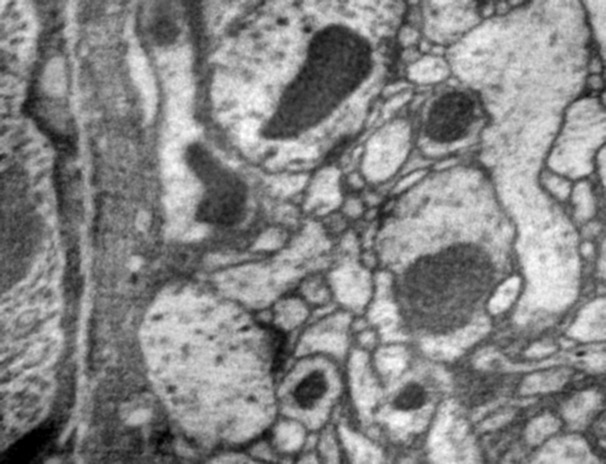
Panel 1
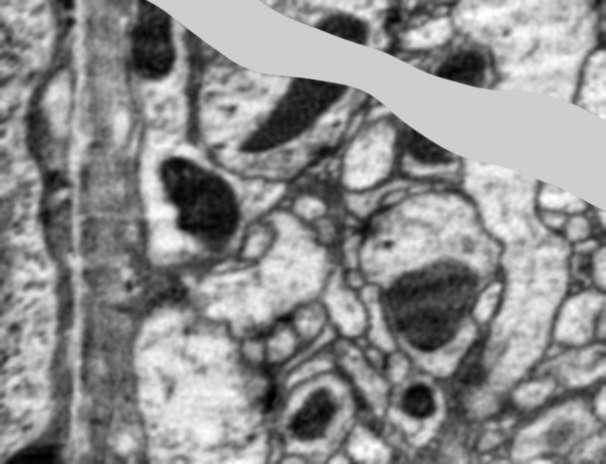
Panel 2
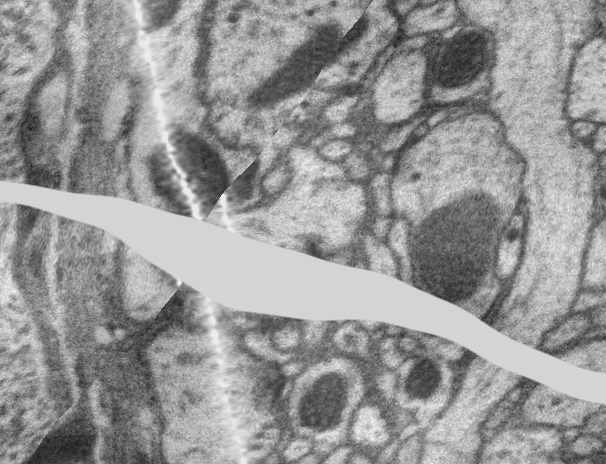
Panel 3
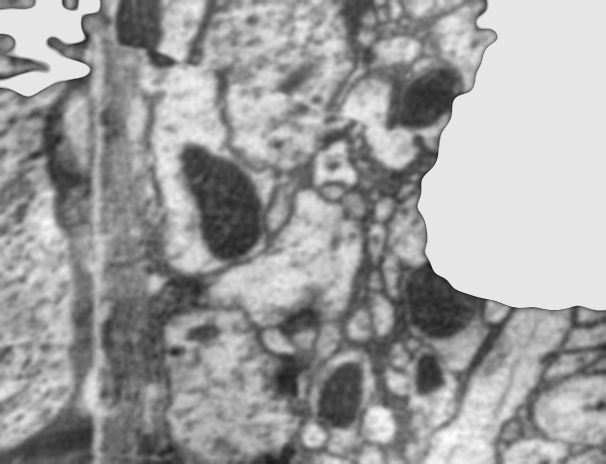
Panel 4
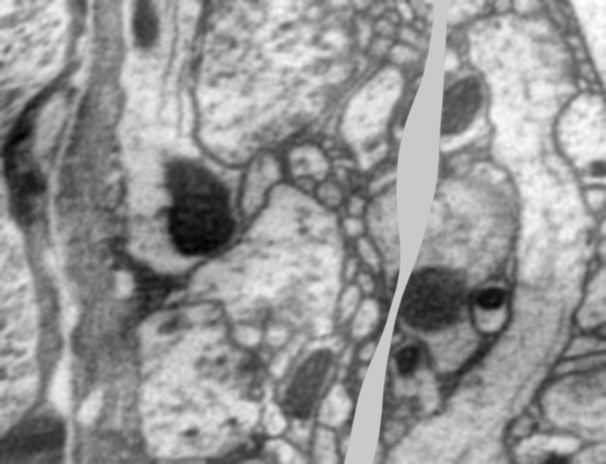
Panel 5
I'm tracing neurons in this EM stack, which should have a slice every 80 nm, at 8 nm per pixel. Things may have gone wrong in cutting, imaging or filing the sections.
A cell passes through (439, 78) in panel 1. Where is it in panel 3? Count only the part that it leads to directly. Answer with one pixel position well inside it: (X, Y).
(442, 16)

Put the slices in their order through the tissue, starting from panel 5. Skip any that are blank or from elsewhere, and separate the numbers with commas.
5, 4, 3, 2, 1

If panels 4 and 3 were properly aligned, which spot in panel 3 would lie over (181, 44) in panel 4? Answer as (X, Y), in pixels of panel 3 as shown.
(194, 10)

